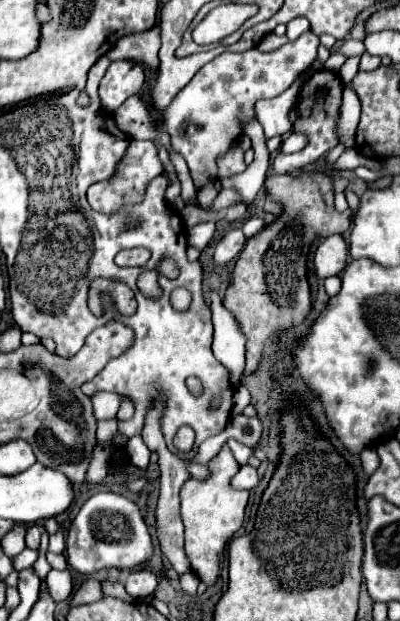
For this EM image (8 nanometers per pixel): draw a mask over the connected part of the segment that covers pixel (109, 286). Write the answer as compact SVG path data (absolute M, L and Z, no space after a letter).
M95 279L88 293L88 307L94 315L103 315L102 310L98 310L99 297L102 292L110 295L121 314L132 315L136 311L137 302L134 292L125 283L117 279Z

